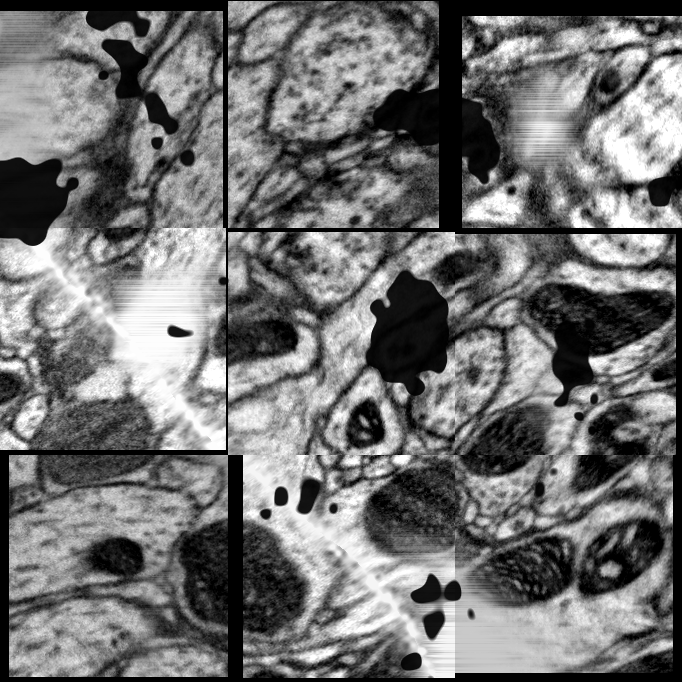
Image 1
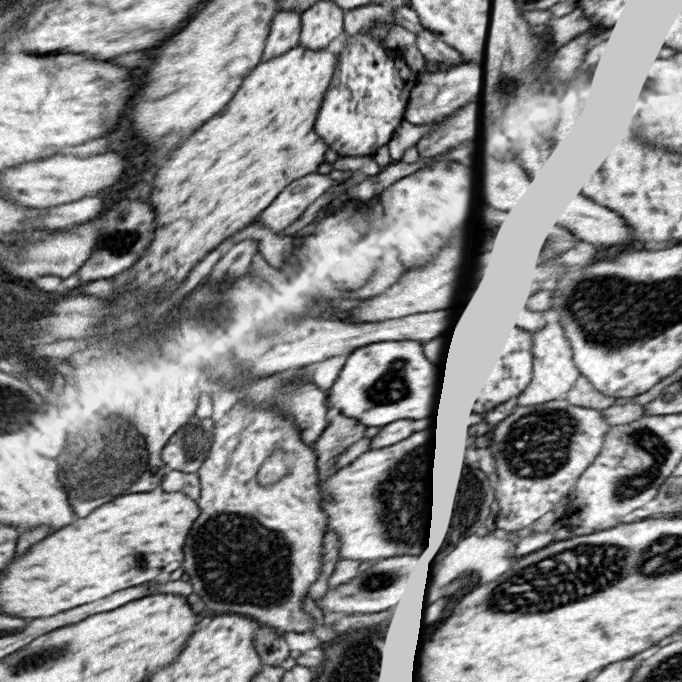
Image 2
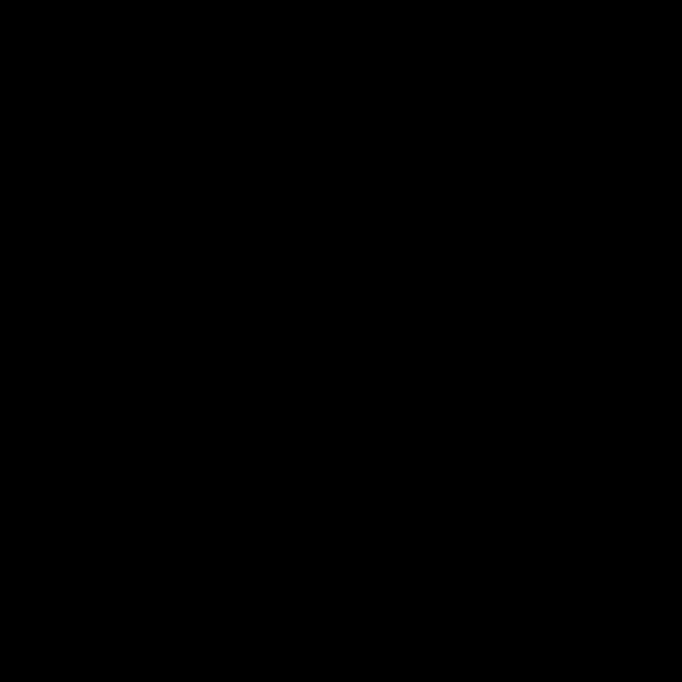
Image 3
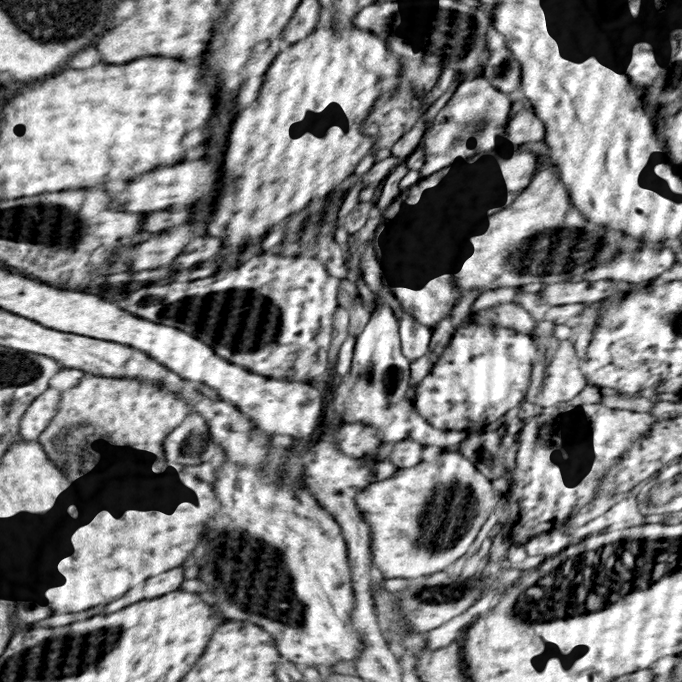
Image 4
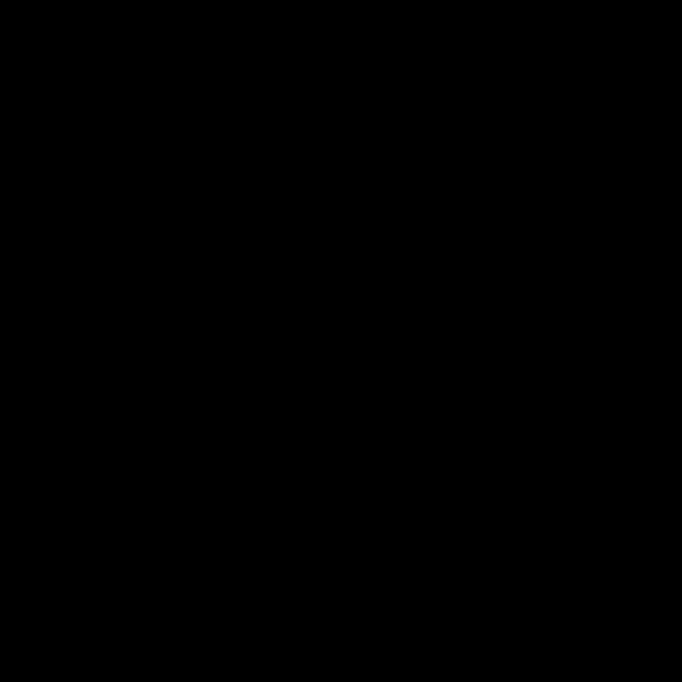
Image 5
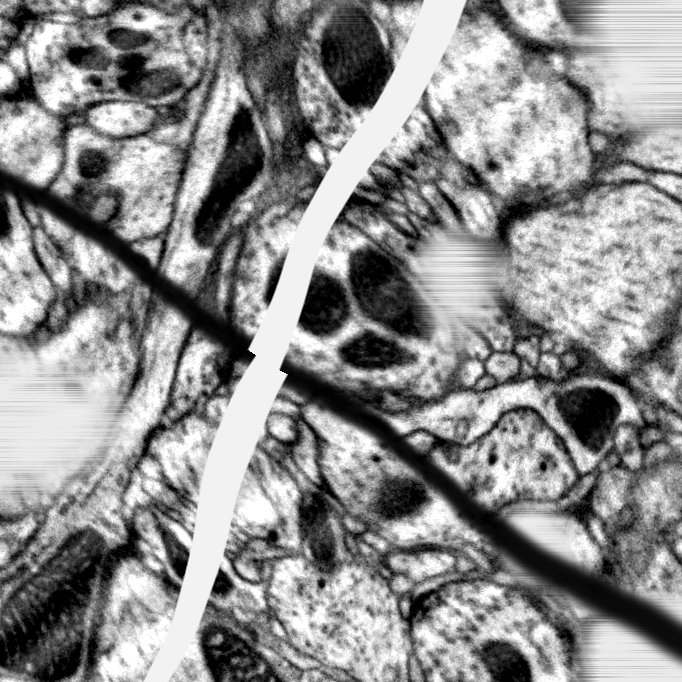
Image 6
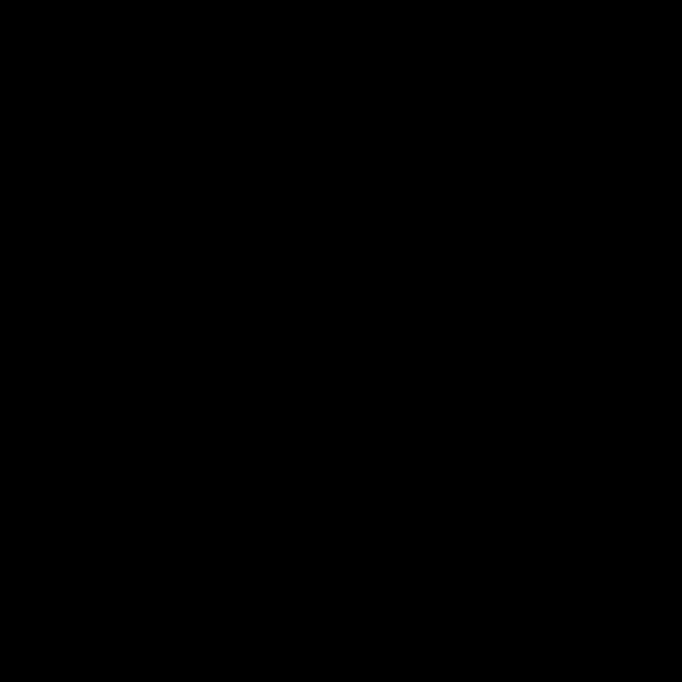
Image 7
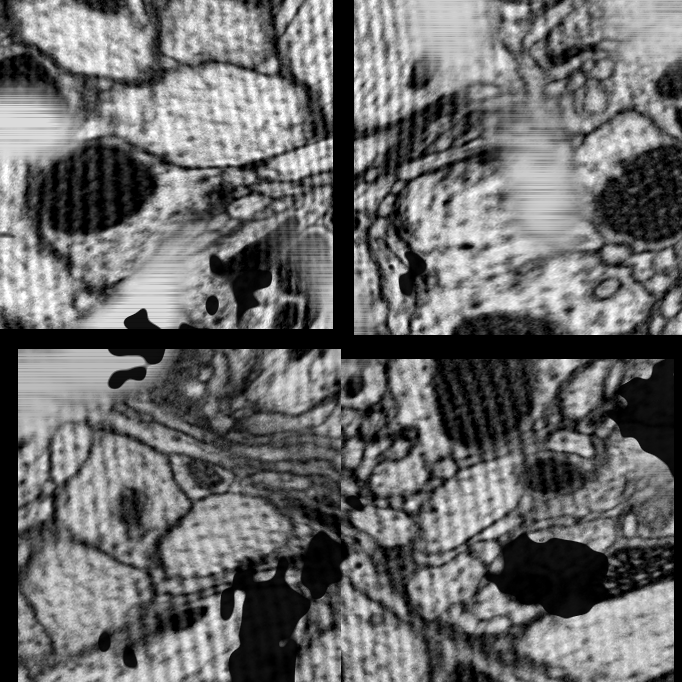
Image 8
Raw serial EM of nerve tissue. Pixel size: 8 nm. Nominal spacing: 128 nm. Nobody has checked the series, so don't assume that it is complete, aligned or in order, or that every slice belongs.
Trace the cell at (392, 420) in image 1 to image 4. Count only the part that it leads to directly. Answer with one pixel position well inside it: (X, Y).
(371, 394)

